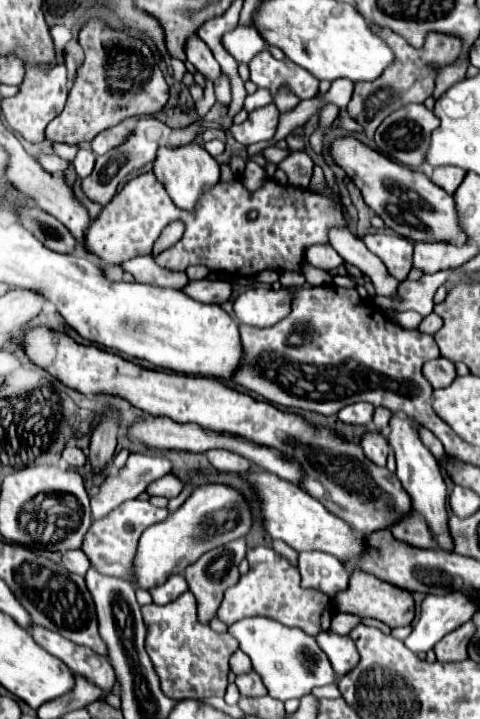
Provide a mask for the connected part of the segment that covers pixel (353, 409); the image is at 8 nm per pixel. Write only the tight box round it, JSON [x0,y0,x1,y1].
[338,403,374,425]

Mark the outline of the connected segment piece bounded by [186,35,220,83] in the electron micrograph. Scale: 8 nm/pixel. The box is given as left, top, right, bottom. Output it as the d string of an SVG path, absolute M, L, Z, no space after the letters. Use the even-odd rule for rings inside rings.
M190 37L188 43L186 43L186 55L188 55L188 61L208 79L208 81L216 81L218 79L218 73L220 73L220 65L216 63L212 51L208 49L208 45L200 39L200 37Z

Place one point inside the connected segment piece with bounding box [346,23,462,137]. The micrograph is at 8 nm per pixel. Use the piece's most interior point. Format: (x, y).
(410, 78)

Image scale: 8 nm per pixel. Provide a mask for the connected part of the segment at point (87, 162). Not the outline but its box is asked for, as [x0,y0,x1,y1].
[72,147,96,179]

